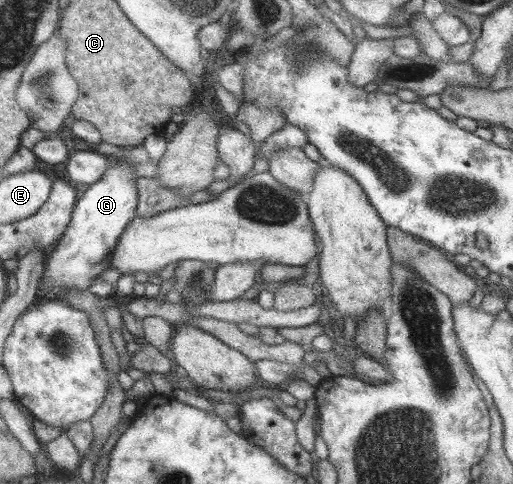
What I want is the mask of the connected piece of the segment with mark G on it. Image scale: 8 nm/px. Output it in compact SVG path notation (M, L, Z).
M79 148L66 163L71 184L82 183L89 189L77 201L65 234L46 255L46 269L38 289L39 299L57 297L61 288L89 288L101 272L109 269L108 261L117 249L121 233L136 217L139 193L135 166L123 159Z

